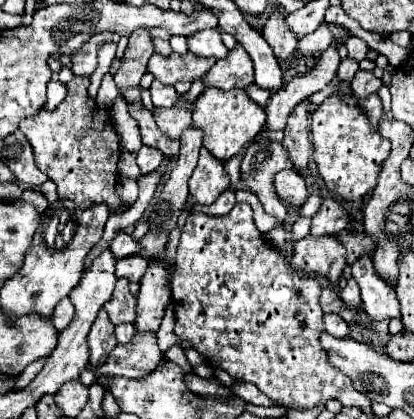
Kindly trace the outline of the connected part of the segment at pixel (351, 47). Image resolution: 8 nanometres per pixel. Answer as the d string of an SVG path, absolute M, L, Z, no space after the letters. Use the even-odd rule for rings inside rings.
M357 36L347 38L345 46L347 46L347 50L349 50L349 56L355 58L355 60L359 60L359 62L365 60L365 56L367 56L367 52L369 52L369 46L367 46L361 38L357 38Z

